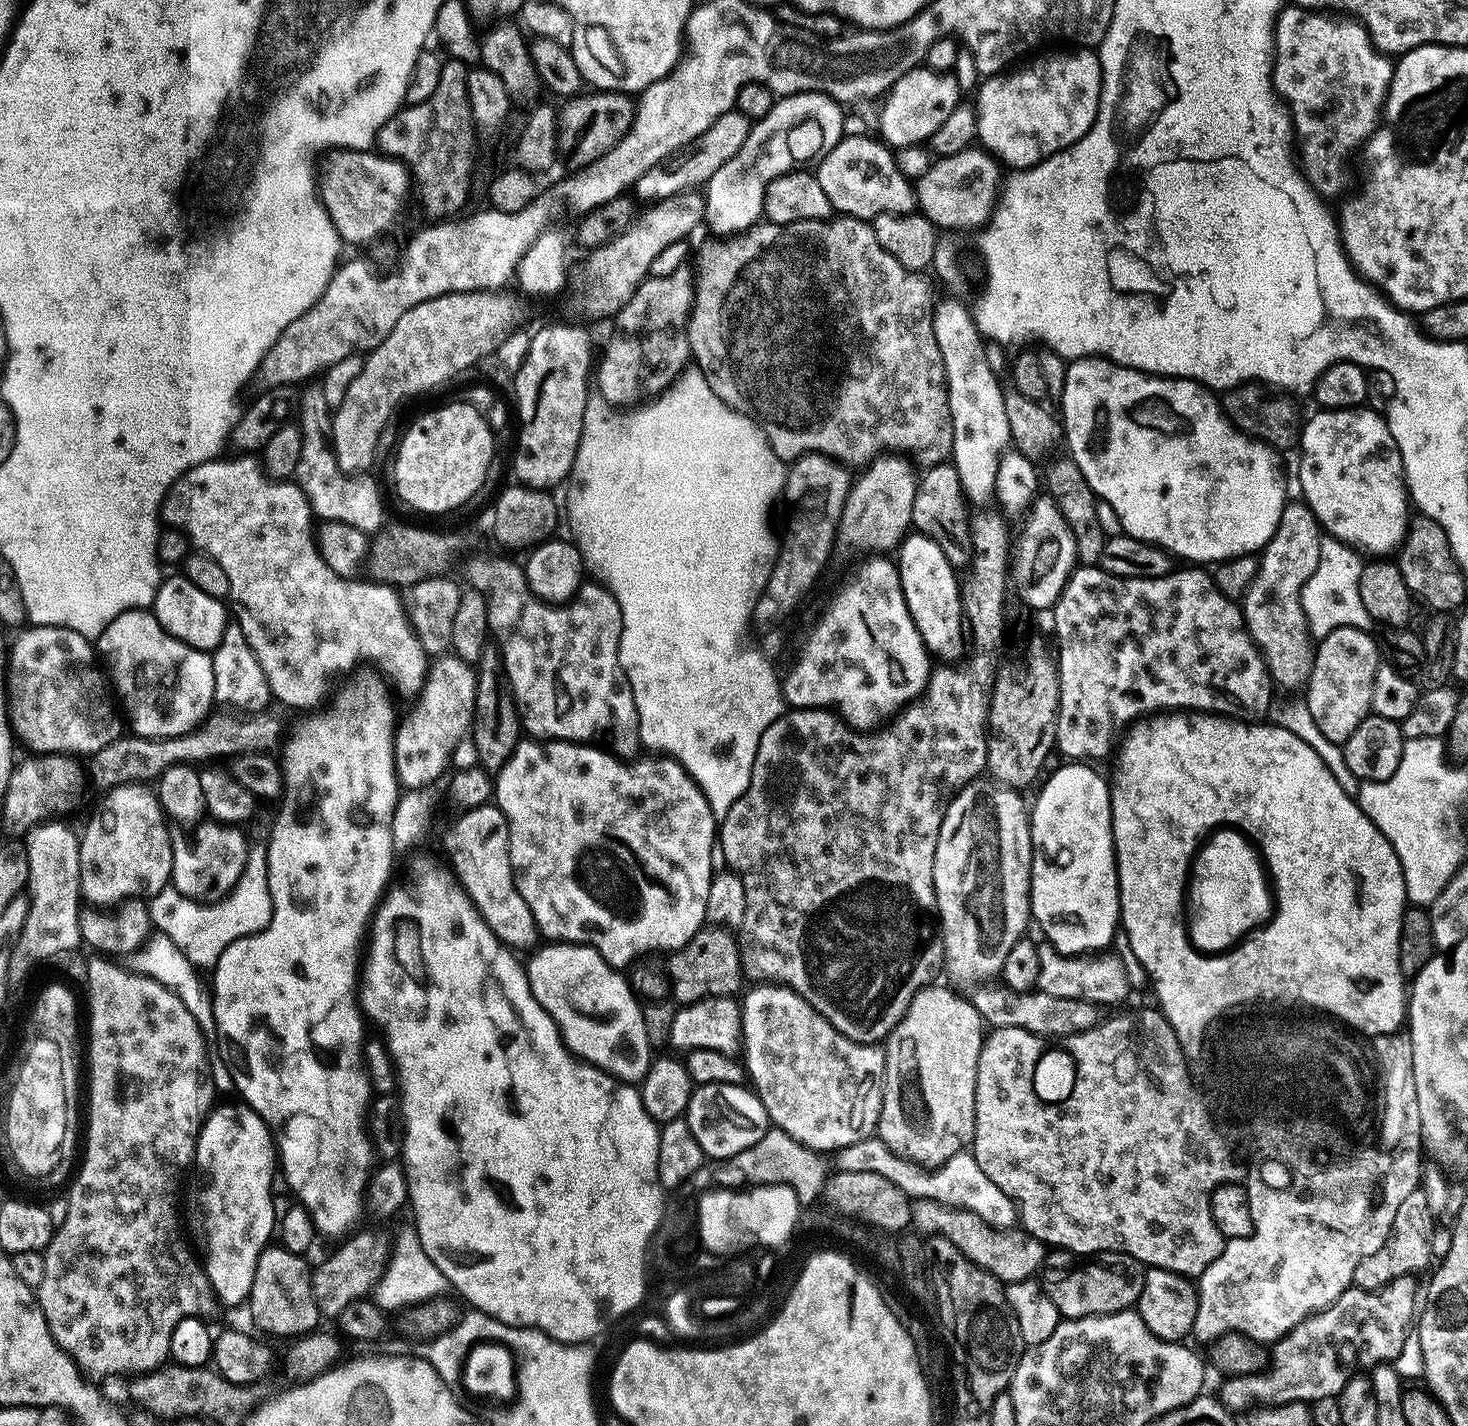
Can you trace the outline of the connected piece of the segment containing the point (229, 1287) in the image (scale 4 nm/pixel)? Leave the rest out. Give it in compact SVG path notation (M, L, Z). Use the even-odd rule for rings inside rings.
M221 1103L208 1113L196 1140L194 1161L208 1179L204 1188L208 1260L203 1261L203 1266L221 1305L243 1305L249 1299L258 1258L278 1228L278 1208L272 1205L272 1175L278 1172L274 1133L255 1108L235 1103Z

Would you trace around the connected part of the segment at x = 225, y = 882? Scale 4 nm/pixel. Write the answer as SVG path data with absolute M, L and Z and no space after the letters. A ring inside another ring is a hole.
M201 822L195 825L194 832L196 834L193 836L192 841L189 844L180 844L180 842L173 843L172 846L172 879L170 884L177 888L178 891L185 895L186 898L196 900L200 904L214 904L219 900L224 899L229 896L235 888L235 884L239 880L239 876L242 874L243 867L246 866L247 854L249 850L250 840L243 836L241 829L239 827L233 826L231 824L217 824L215 822Z

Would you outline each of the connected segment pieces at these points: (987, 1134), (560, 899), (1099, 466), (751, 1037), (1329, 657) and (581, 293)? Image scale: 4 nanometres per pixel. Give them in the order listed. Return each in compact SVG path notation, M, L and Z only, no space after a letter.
M1153 1010L1153 1012L1140 1012L1136 1017L1116 1016L1113 1020L1107 1020L1105 1019L1090 1030L1081 1032L1078 1036L1059 1037L1055 1042L1049 1043L1052 1045L1049 1046L1048 1052L1044 1052L1044 1044L1046 1044L1045 1037L1034 1034L1033 1032L1027 1032L1026 1030L993 1028L985 1035L984 1045L978 1054L978 1070L976 1071L976 1137L972 1139L970 1145L972 1157L978 1162L978 1166L982 1166L982 1174L986 1174L986 1178L990 1178L990 1182L994 1182L994 1186L998 1186L998 1190L1002 1190L1002 1194L1006 1194L1016 1203L1018 1220L1022 1225L1023 1231L1031 1233L1033 1238L1039 1240L1041 1244L1051 1246L1056 1250L1075 1252L1081 1256L1091 1256L1094 1252L1102 1251L1125 1252L1134 1258L1138 1258L1140 1263L1148 1268L1161 1268L1162 1270L1176 1272L1180 1276L1199 1278L1206 1268L1222 1254L1225 1246L1224 1235L1218 1230L1218 1226L1214 1226L1214 1218L1212 1217L1212 1191L1220 1184L1243 1181L1246 1176L1245 1165L1239 1159L1235 1161L1229 1160L1224 1144L1221 1144L1220 1140L1217 1139L1212 1127L1209 1127L1208 1116L1205 1115L1205 1109L1202 1106L1204 1098L1201 1089L1193 1081L1192 1074L1188 1070L1188 1060L1184 1056L1182 1046L1174 1034L1170 1022L1164 1017L1164 1013L1159 1010Z
M536 738L521 739L514 754L510 754L508 761L495 773L494 803L502 810L508 823L510 862L516 889L518 894L522 894L522 898L526 898L526 906L530 906L530 914L534 914L536 929L541 937L548 942L586 944L598 954L602 954L604 961L612 968L624 970L633 962L647 957L644 956L647 952L670 954L675 949L686 946L686 942L690 942L690 938L694 938L694 934L705 927L706 898L710 895L710 882L714 875L711 851L718 844L718 821L702 789L679 761L656 758L651 768L648 764L625 762L611 751L603 752L600 748L592 747L596 746L571 740L541 742Z
M1082 356L1079 361L1068 366L1064 372L1064 416L1062 415L1063 439L1070 451L1070 459L1076 463L1078 470L1090 482L1093 492L1101 501L1112 507L1116 520L1123 531L1148 544L1156 544L1167 549L1173 557L1185 556L1185 561L1196 566L1215 565L1217 562L1229 560L1231 556L1246 556L1263 549L1278 526L1282 499L1280 500L1280 464L1272 457L1277 456L1277 449L1265 448L1255 436L1247 436L1244 431L1234 426L1231 419L1224 420L1224 412L1219 408L1217 393L1205 388L1196 380L1178 380L1174 376L1154 378L1151 372L1137 372L1126 366L1116 364L1103 356Z
M760 982L746 992L740 1004L742 1063L751 1087L768 1112L769 1121L821 1154L835 1154L873 1135L880 1123L884 1097L885 1049L846 1038L846 1034L834 1030L834 1026L830 1026L830 1022L826 1022L806 998L794 994L794 990Z
M1339 627L1338 630L1331 631L1330 634L1319 639L1313 655L1311 674L1304 690L1306 691L1304 699L1310 706L1310 714L1318 730L1322 730L1322 734L1326 734L1330 742L1341 746L1350 738L1350 734L1354 734L1354 730L1358 730L1358 726L1371 713L1373 676L1380 663L1379 645L1371 636L1369 631L1360 631L1356 627Z
M685 190L679 192L678 195L672 196L668 200L655 201L644 213L637 215L630 225L623 231L612 237L611 240L605 241L600 247L595 247L587 253L588 257L584 260L584 265L576 272L576 277L571 277L570 288L572 284L572 304L584 316L589 316L592 320L604 320L615 317L617 312L622 310L622 306L626 306L626 302L630 302L630 298L638 290L641 282L648 279L650 270L650 262L654 262L654 258L658 258L658 253L666 250L666 246L670 246L670 242L678 242L679 240L688 240L691 232L695 230L699 224L705 223L704 219L704 196L696 190Z

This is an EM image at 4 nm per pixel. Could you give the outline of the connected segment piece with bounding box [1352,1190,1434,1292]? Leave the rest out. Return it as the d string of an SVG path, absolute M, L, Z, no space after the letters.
M1417 1190L1407 1195L1402 1201L1402 1206L1398 1208L1392 1232L1385 1242L1374 1251L1374 1254L1370 1254L1369 1257L1364 1257L1358 1262L1357 1268L1354 1270L1353 1285L1375 1292L1377 1288L1394 1282L1396 1278L1419 1274L1418 1272L1422 1271L1428 1263L1431 1265L1434 1260L1432 1255L1432 1233L1434 1231L1432 1215L1434 1215L1434 1209L1429 1194L1424 1193L1424 1190Z

